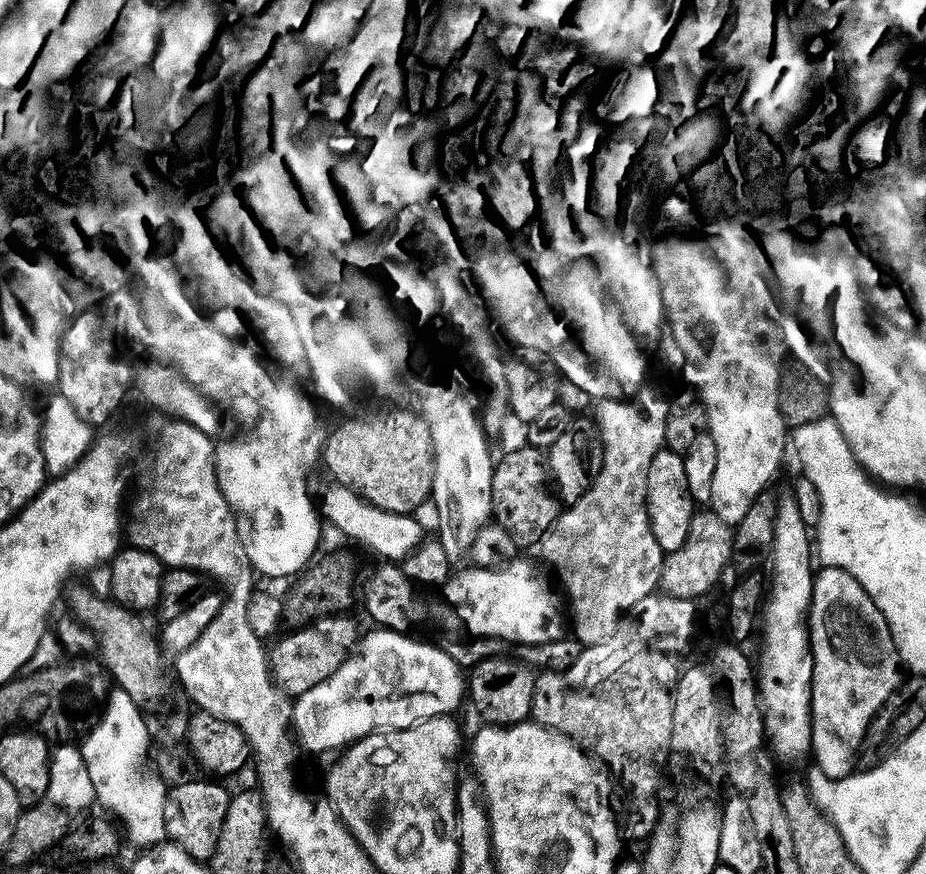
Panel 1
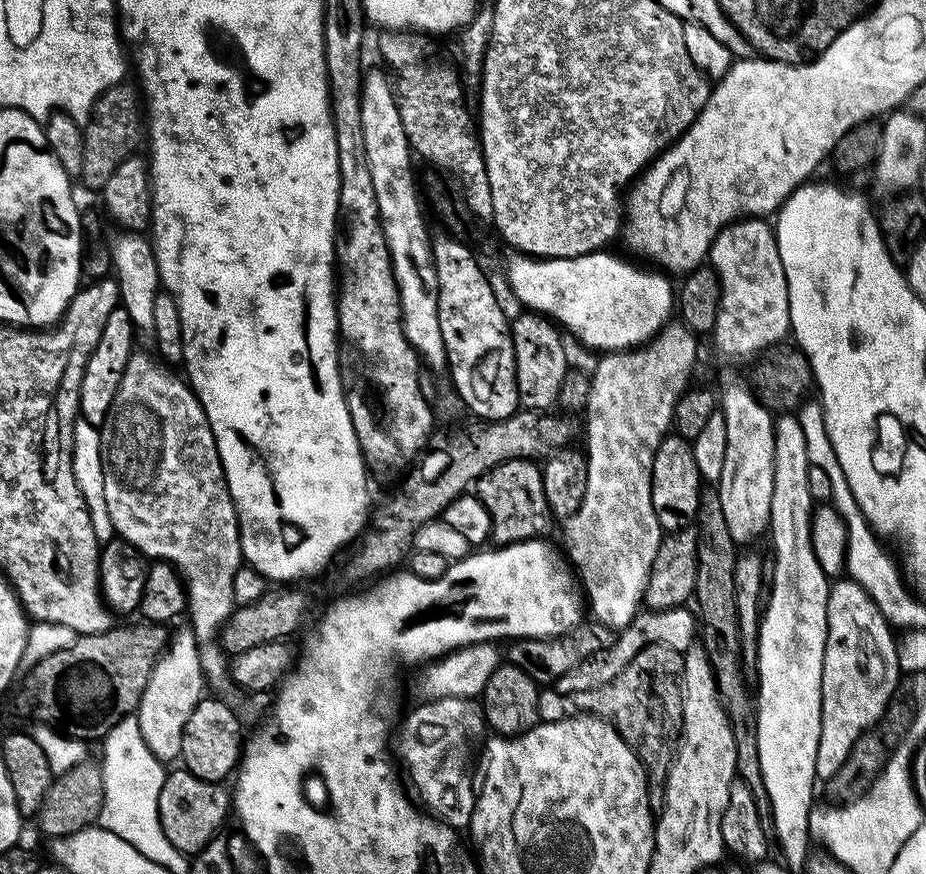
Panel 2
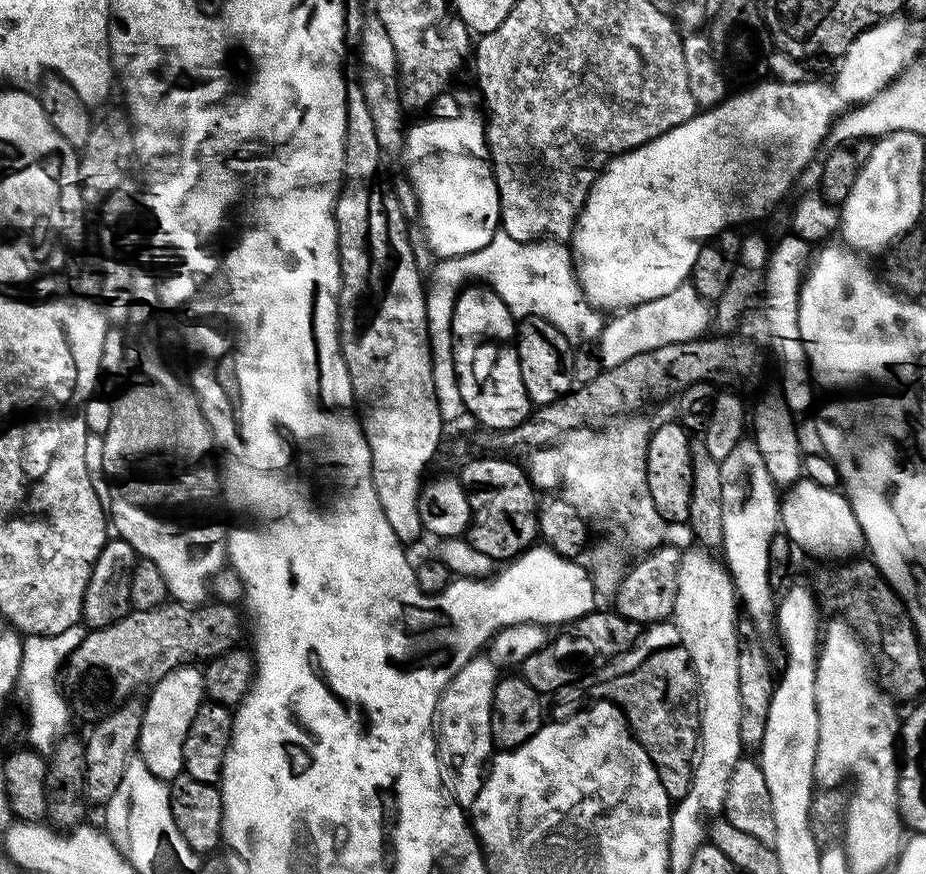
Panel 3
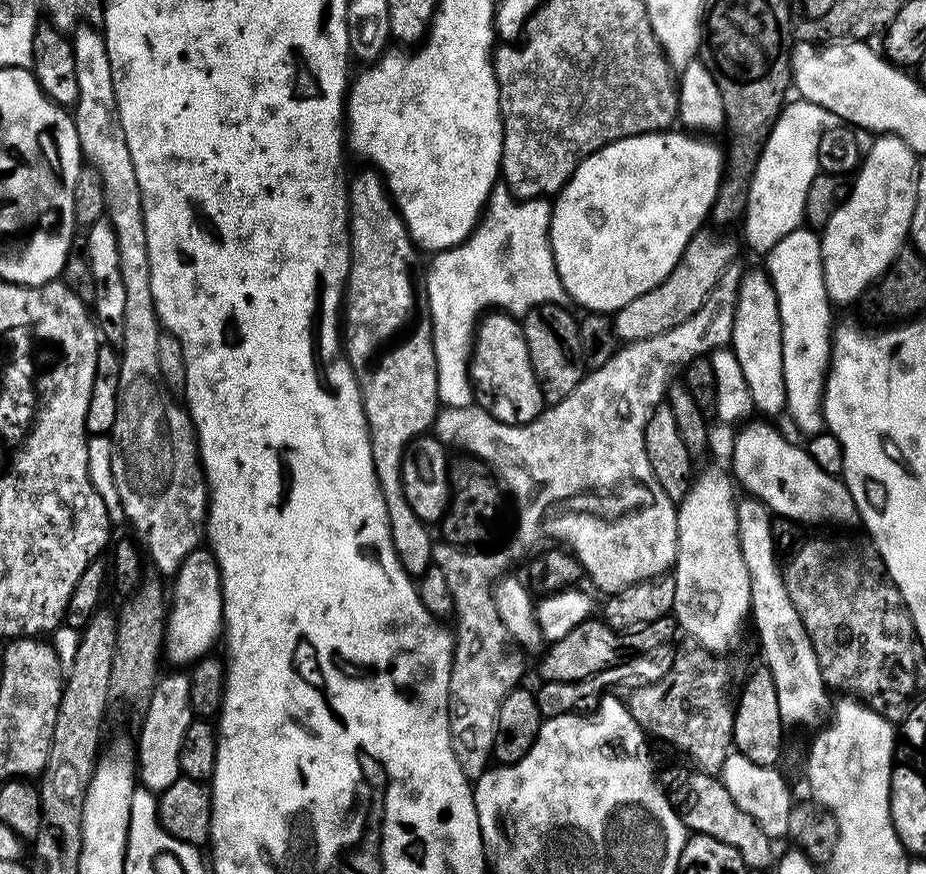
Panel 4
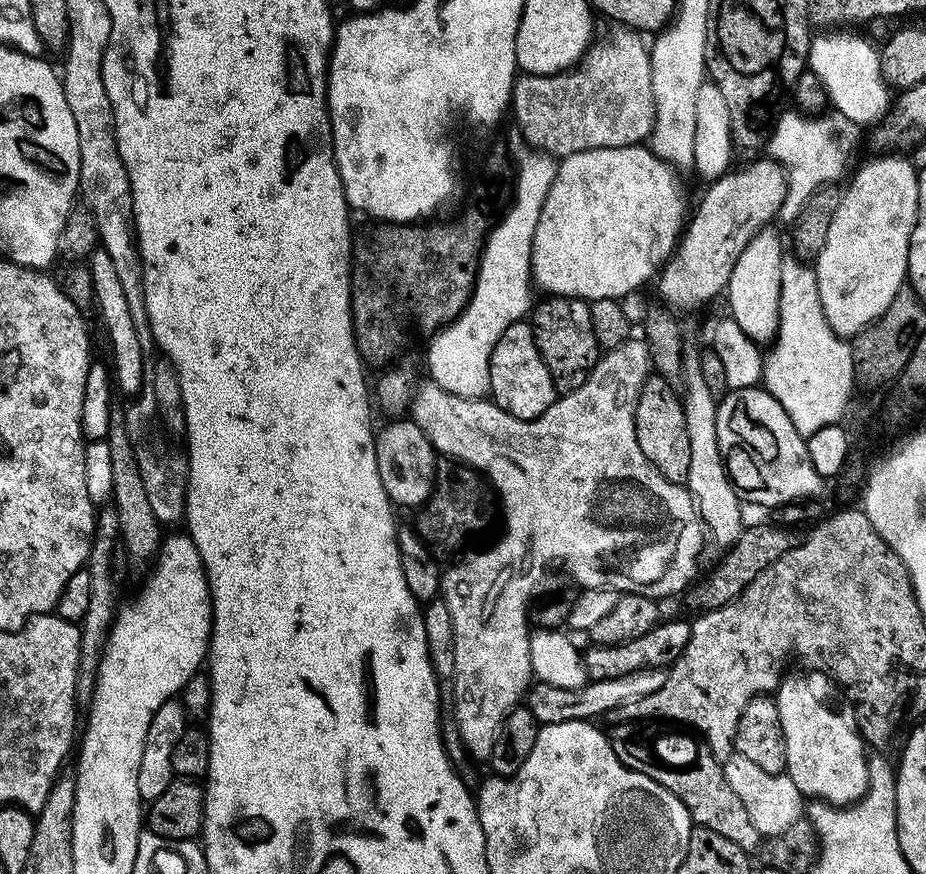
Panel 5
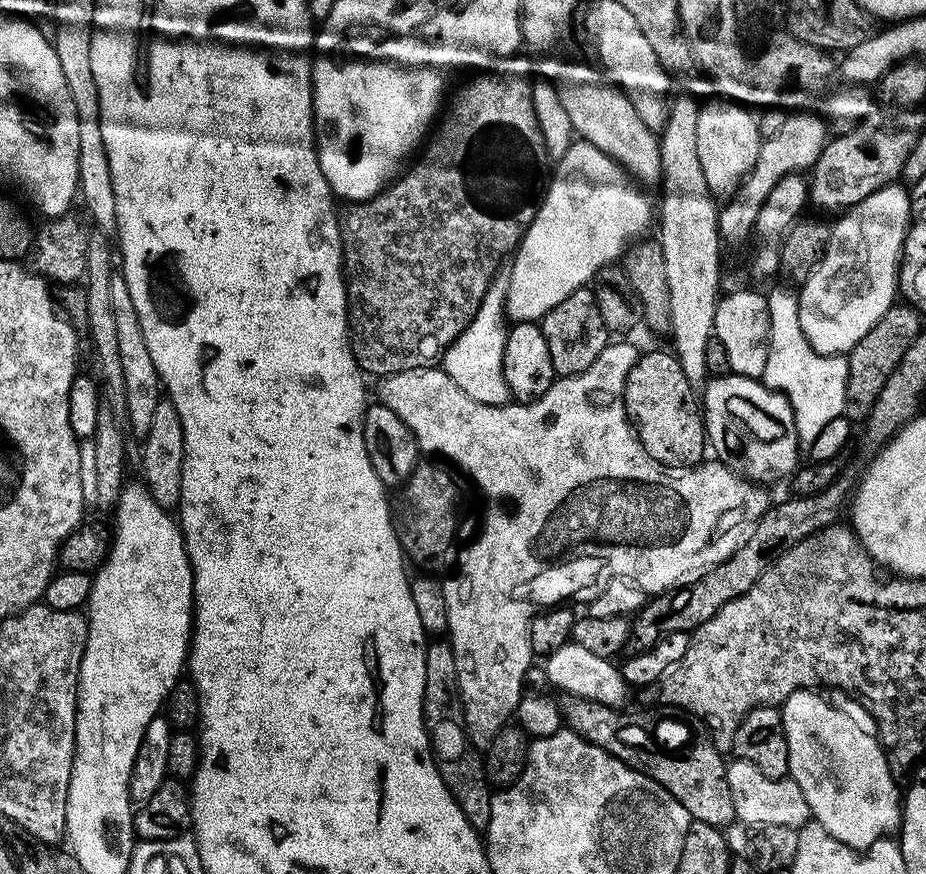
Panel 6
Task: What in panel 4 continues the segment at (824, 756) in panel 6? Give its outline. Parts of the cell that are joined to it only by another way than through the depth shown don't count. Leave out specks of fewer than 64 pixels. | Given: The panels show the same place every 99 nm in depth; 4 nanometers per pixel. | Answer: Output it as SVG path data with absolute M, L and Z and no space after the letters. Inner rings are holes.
M744 498L736 505L738 532L742 558L746 562L746 570L752 583L751 623L756 623L756 632L760 635L760 652L764 655L763 663L774 674L774 690L778 690L778 710L782 714L785 725L812 724L820 716L824 707L827 709L829 689L824 682L818 658L814 654L814 646L810 642L810 634L806 634L806 626L802 626L802 618L798 618L798 610L794 610L794 602L790 602L790 594L784 585L781 565L776 565L776 544L772 541L772 520L768 508L760 500Z

